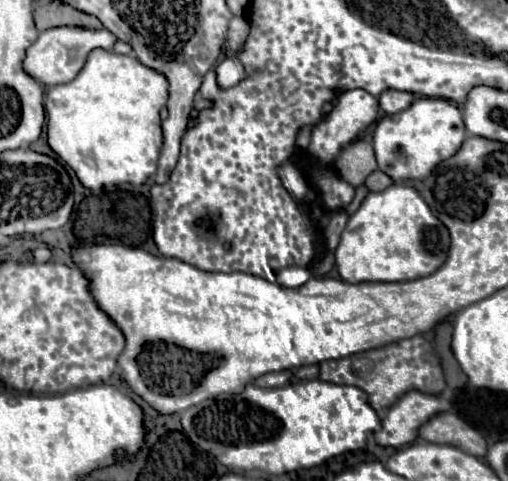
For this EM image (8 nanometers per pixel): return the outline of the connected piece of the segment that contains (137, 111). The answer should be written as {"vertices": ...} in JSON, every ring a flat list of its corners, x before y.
{"vertices":[[94,49,76,79,64,85,54,85,46,93,44,109,48,115,48,145,74,169,80,183,93,195,113,191,120,183,142,185,158,167,158,155,162,147,160,109,164,107,166,99,168,81,162,73,144,67,134,57]]}

